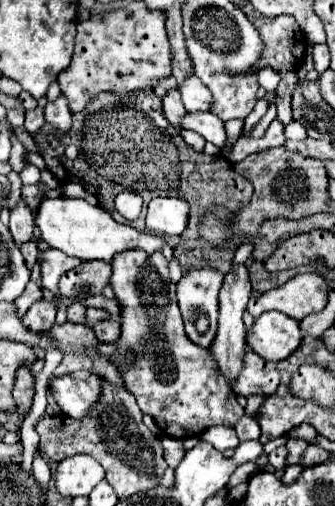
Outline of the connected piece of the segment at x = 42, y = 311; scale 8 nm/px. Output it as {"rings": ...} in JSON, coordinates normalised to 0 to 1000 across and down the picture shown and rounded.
{"rings":[[[122,591],[75,619],[63,638],[110,662],[140,662],[164,638],[164,619],[170,619],[170,607],[152,595]]]}

